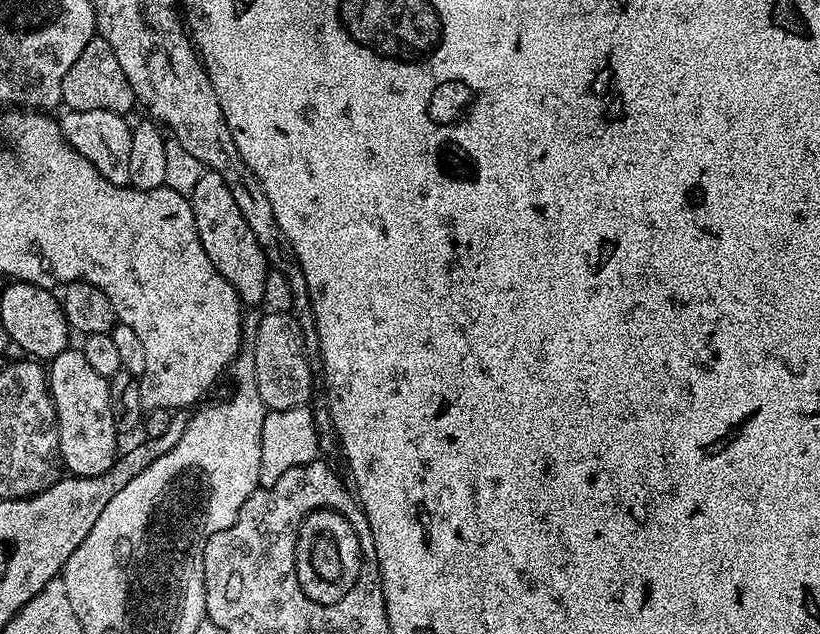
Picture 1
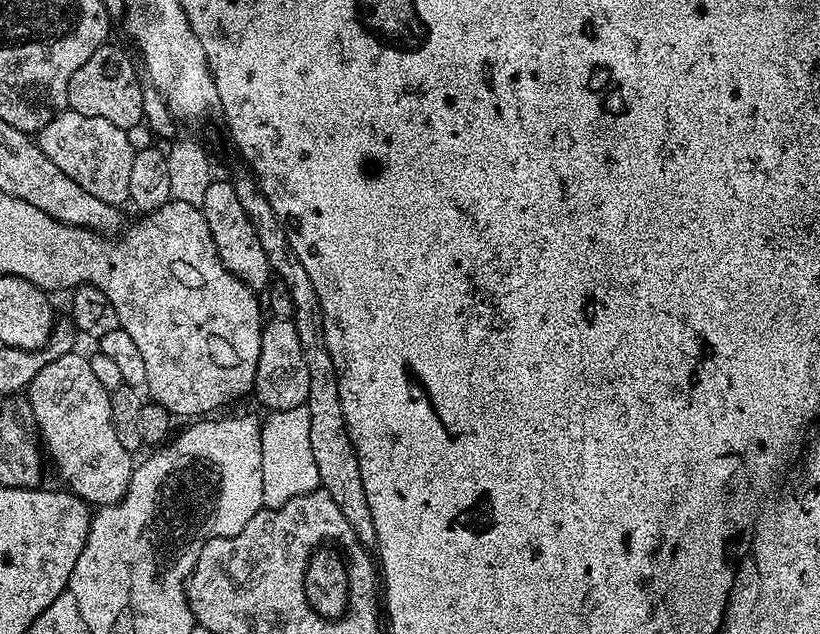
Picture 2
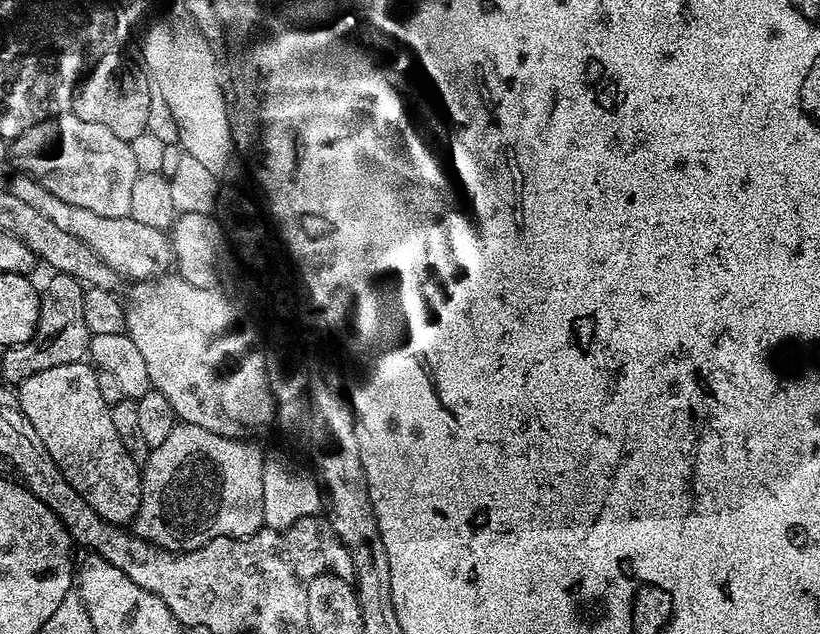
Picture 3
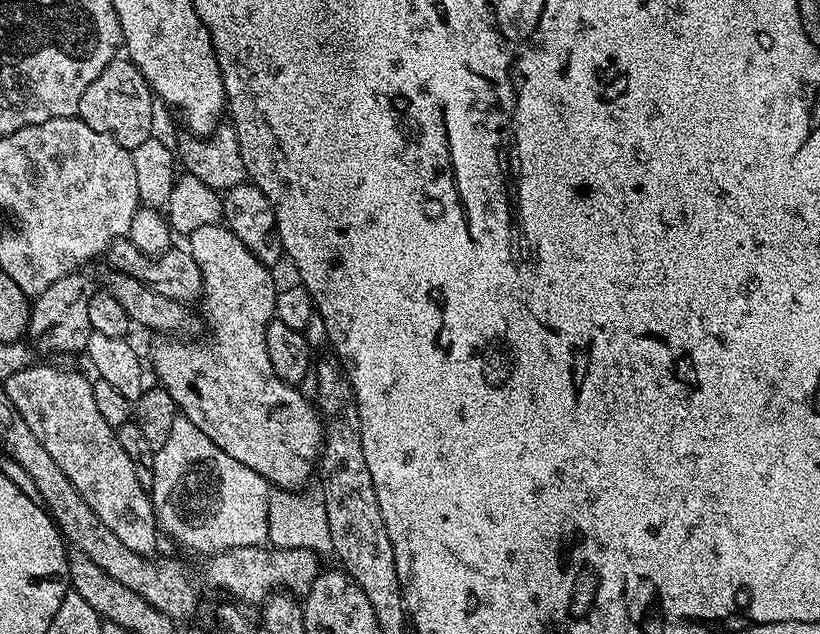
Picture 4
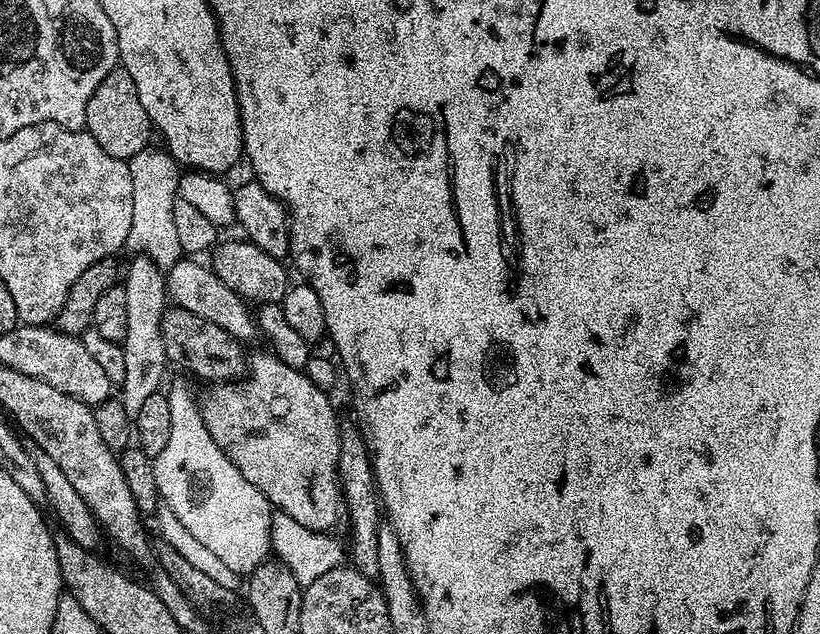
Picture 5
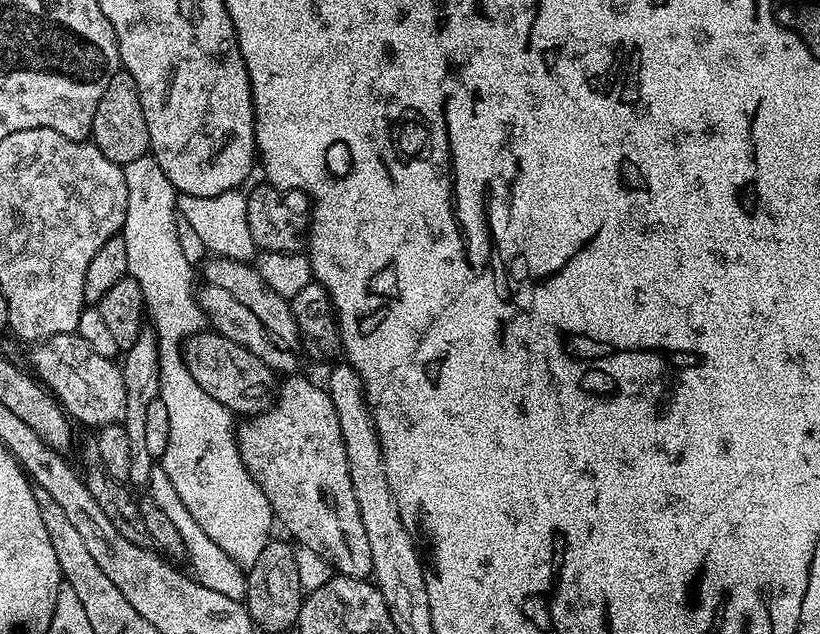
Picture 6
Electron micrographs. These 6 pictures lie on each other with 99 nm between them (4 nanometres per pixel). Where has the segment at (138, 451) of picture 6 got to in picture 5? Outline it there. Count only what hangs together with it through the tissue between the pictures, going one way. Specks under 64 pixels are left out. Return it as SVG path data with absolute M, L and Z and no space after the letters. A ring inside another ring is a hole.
M137 255L133 260L136 261L129 266L128 273L122 276L122 286L126 290L126 338L122 345L126 378L118 386L118 399L126 406L126 414L134 418L150 394L161 391L164 367L169 367L170 361L162 342L162 318L169 303L165 273L147 256Z

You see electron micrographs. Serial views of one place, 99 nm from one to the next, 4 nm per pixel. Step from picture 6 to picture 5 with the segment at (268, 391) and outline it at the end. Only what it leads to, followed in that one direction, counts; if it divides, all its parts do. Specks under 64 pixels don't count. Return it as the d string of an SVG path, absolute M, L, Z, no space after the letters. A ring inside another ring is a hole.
M172 306L165 311L162 318L162 342L173 365L177 364L178 367L193 372L200 380L209 380L209 385L235 382L245 375L245 345L236 337L226 334L222 326L214 326L214 322L206 322L206 318L190 314L190 310Z

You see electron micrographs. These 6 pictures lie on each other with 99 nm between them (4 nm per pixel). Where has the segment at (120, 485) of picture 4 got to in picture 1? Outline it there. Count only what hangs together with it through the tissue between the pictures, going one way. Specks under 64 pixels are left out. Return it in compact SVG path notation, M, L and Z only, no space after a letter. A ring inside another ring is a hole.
M69 346L62 354L55 356L47 365L48 389L56 407L56 429L60 443L60 458L63 467L74 476L102 476L112 469L112 461L118 455L116 439L118 433L114 426L114 414L110 410L109 377L95 372L86 362L83 351L79 347Z

